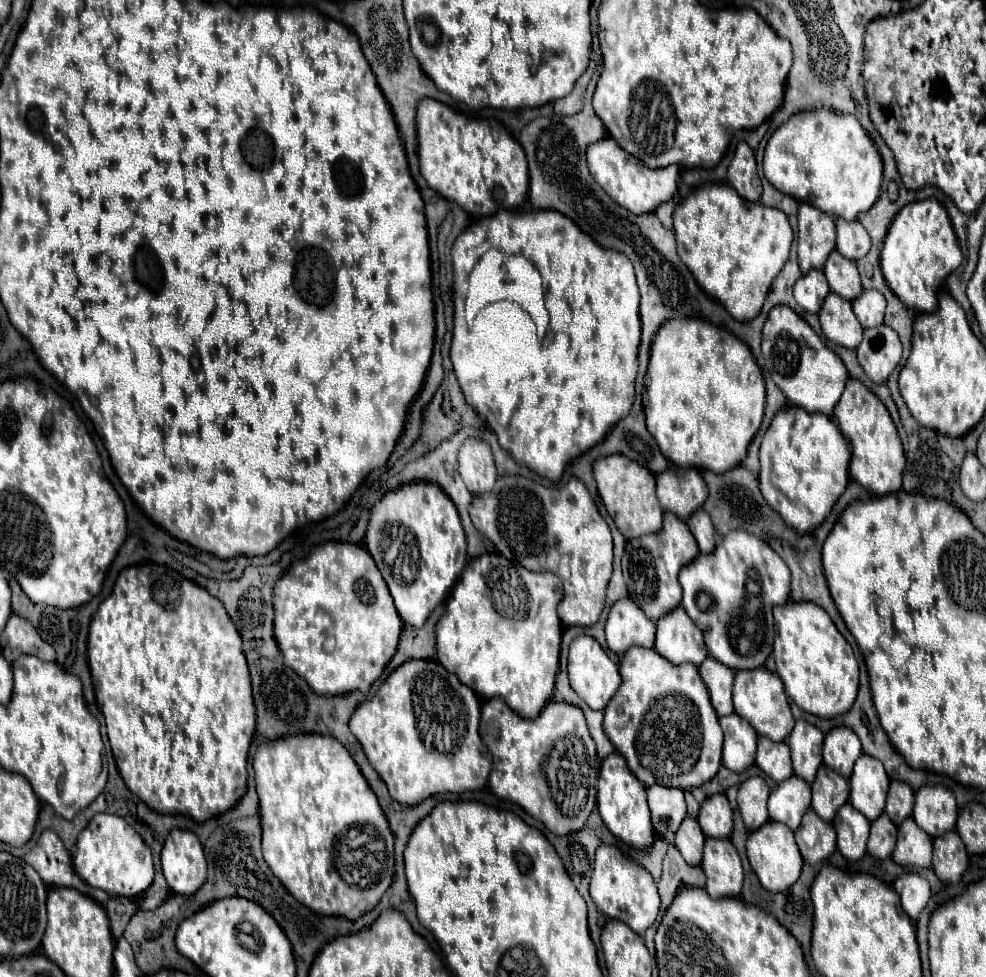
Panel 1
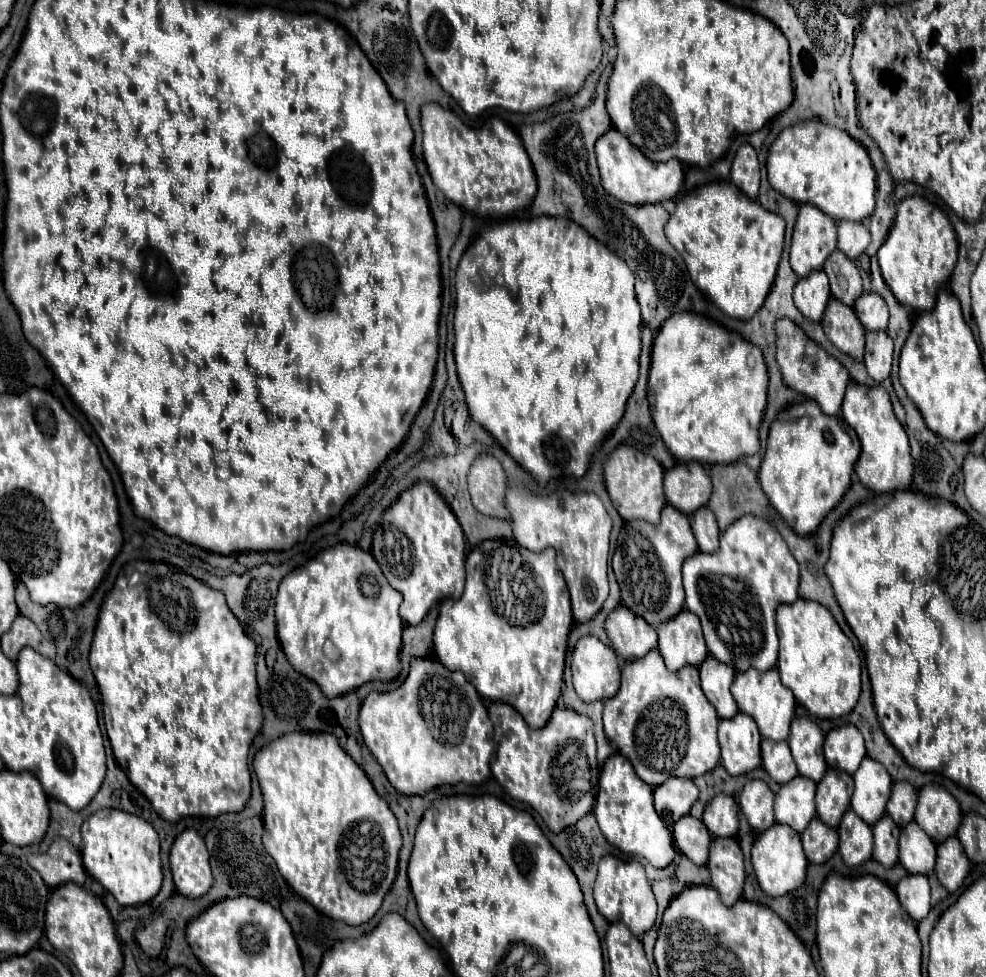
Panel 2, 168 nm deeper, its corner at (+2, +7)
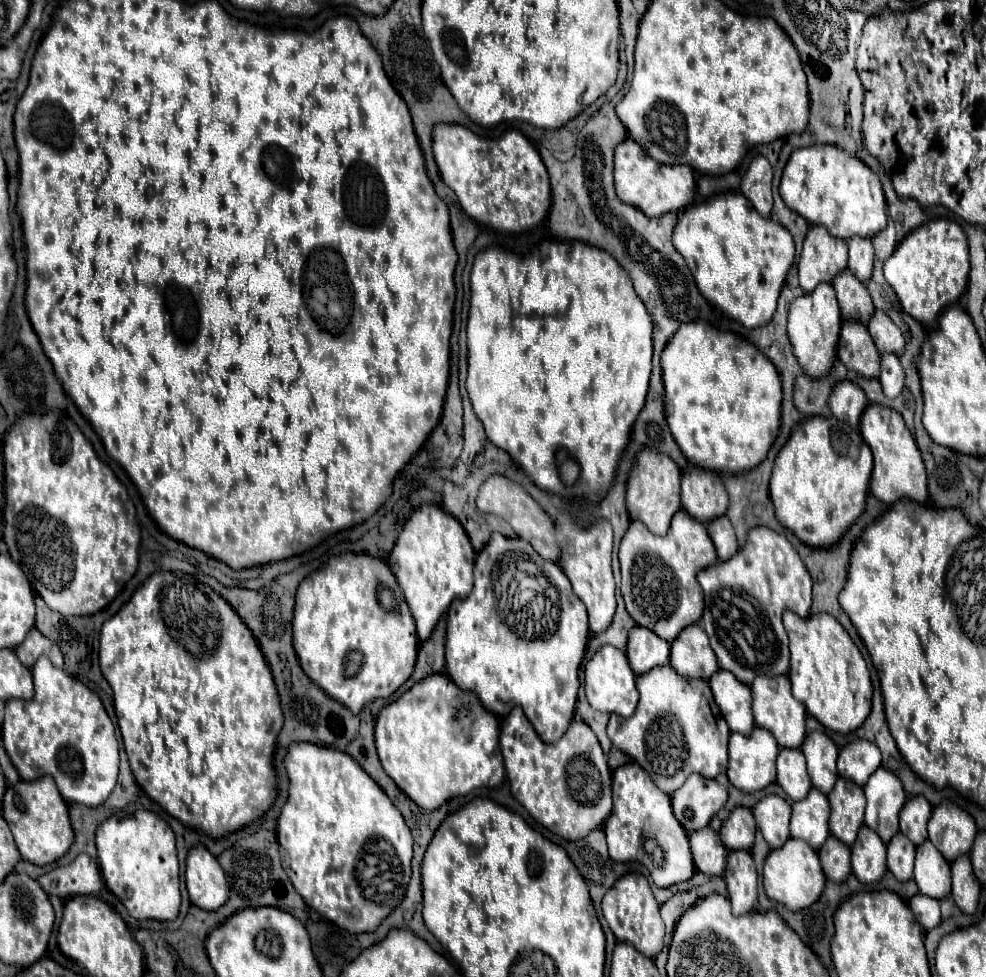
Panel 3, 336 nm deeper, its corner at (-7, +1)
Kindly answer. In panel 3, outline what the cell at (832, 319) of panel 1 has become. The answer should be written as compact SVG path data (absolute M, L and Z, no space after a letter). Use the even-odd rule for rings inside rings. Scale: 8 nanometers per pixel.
M843 322L839 348L839 360L853 372L865 378L879 378L881 370L881 354L877 352L867 326L859 322Z

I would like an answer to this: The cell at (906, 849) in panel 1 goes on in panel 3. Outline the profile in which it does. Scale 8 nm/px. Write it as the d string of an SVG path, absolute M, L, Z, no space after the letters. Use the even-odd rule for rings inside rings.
M931 840L917 846L915 856L915 882L919 892L937 900L943 900L951 894L951 866L937 852Z

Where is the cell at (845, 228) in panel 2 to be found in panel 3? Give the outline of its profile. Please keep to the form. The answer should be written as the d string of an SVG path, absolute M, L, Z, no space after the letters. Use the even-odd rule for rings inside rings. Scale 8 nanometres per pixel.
M853 236L847 240L849 244L849 270L857 280L867 282L873 272L873 244L871 238Z

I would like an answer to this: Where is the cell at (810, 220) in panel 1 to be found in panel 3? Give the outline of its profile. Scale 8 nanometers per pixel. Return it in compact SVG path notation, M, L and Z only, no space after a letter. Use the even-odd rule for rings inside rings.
M811 226L805 242L803 242L803 252L799 258L799 284L805 292L813 292L813 288L821 282L829 282L847 268L847 242L845 240L837 240L833 236L829 236L829 232L825 232L823 228Z

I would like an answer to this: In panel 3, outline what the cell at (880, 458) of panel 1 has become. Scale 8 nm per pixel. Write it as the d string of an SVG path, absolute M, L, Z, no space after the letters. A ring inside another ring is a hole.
M869 404L869 408L865 408L861 416L861 434L875 458L875 468L871 478L873 496L887 506L895 504L901 498L909 498L917 504L925 504L929 500L927 474L921 460L921 452L909 428L903 422L903 416L897 410L891 410L879 404Z

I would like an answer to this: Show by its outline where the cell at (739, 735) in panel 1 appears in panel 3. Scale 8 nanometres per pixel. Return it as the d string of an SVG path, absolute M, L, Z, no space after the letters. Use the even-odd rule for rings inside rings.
M755 728L751 736L729 738L729 782L743 792L757 792L775 782L775 760L779 746L771 732Z

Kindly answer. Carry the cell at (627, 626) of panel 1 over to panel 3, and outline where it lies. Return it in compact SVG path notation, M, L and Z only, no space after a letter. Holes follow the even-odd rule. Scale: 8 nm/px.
M635 626L629 632L629 646L627 658L637 676L649 672L655 666L663 666L669 662L669 644L661 640L657 634L649 632L647 628Z

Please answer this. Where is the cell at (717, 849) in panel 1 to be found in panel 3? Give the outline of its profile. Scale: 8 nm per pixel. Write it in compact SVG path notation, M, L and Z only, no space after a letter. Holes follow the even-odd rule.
M737 850L727 858L723 874L733 904L733 914L747 914L757 904L757 870L751 852Z

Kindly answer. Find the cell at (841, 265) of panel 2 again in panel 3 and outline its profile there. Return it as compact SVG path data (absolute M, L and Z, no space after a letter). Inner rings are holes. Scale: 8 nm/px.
M845 270L841 272L841 276L833 280L833 288L837 292L843 320L857 320L867 326L871 314L875 312L867 286L855 280L855 276L849 270Z

